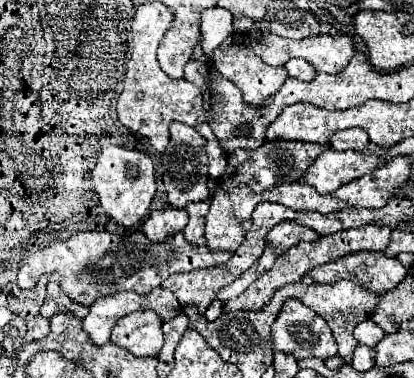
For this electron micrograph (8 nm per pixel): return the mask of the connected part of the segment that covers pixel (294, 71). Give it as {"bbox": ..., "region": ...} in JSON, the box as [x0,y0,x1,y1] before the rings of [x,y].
{"bbox":[285,60,315,82],"region":[[[291,60],[291,62],[287,62],[285,64],[285,68],[289,70],[289,76],[291,78],[297,78],[297,80],[305,80],[305,82],[309,82],[309,80],[313,80],[315,78],[315,68],[307,62],[307,60]]]}

